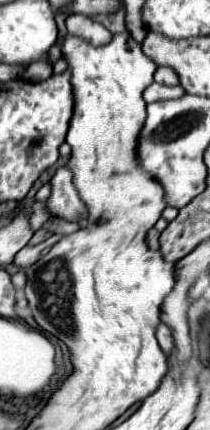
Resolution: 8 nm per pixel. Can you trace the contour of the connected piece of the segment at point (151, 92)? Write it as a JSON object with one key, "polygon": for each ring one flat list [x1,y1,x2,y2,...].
{"polygon":[[153,82,153,84,145,90,143,98,145,98,147,104,151,104,151,102,157,102,157,100,169,100,169,98,177,98,177,96,183,96,183,94,185,94,185,92,183,92,183,88,179,88,179,86,163,86,163,84]]}

